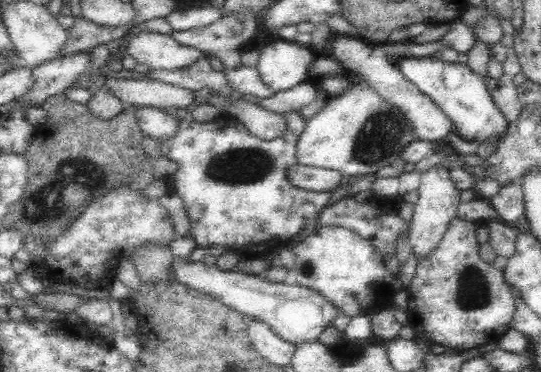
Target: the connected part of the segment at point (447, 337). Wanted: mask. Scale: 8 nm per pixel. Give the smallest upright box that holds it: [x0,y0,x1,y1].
[406,217,515,352]

